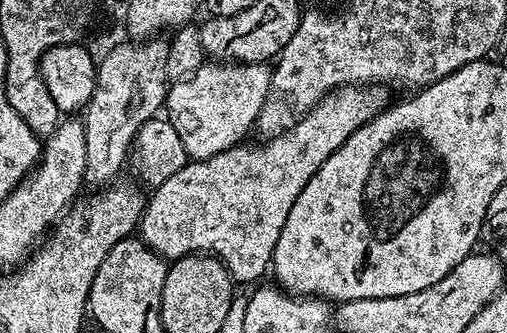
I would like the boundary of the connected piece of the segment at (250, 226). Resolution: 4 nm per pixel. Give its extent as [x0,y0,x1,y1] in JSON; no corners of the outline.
[139,84,391,283]

